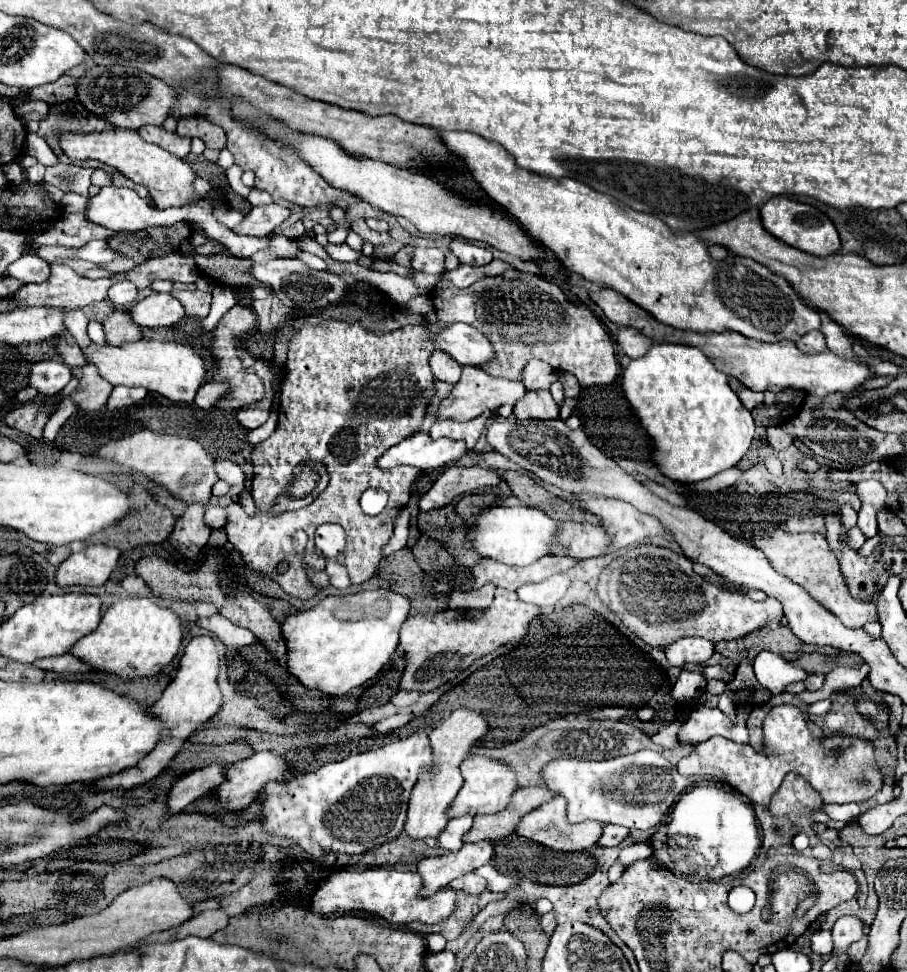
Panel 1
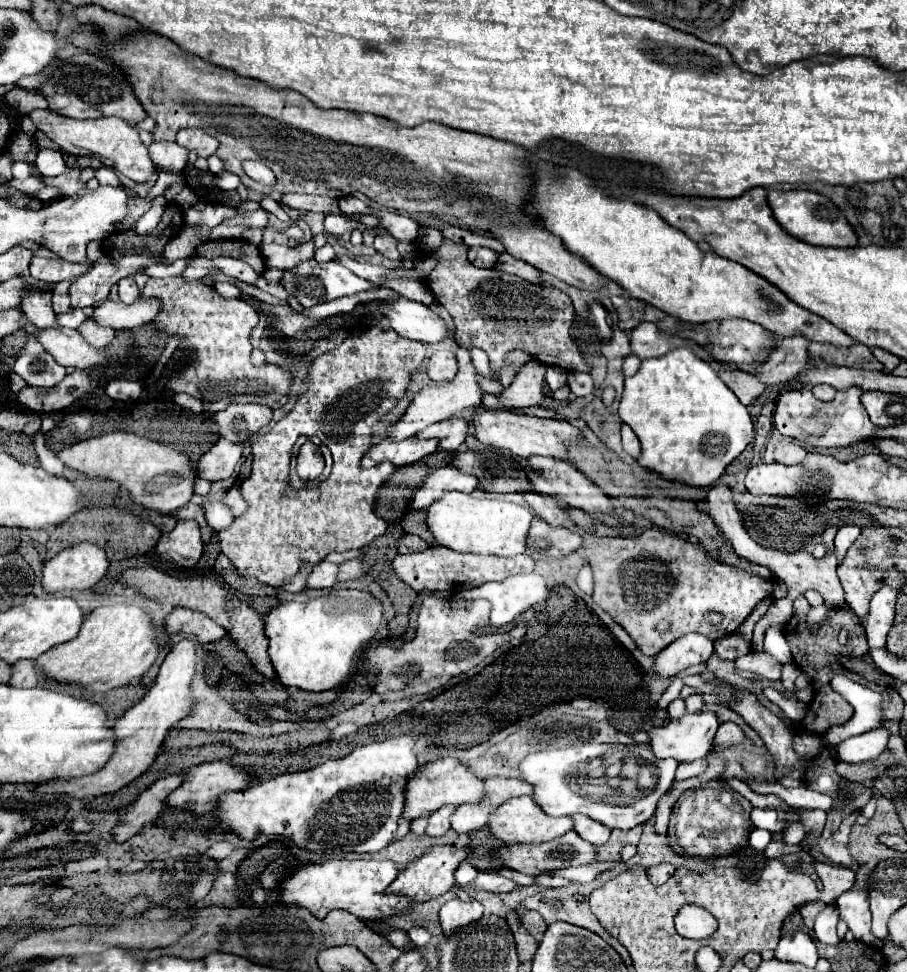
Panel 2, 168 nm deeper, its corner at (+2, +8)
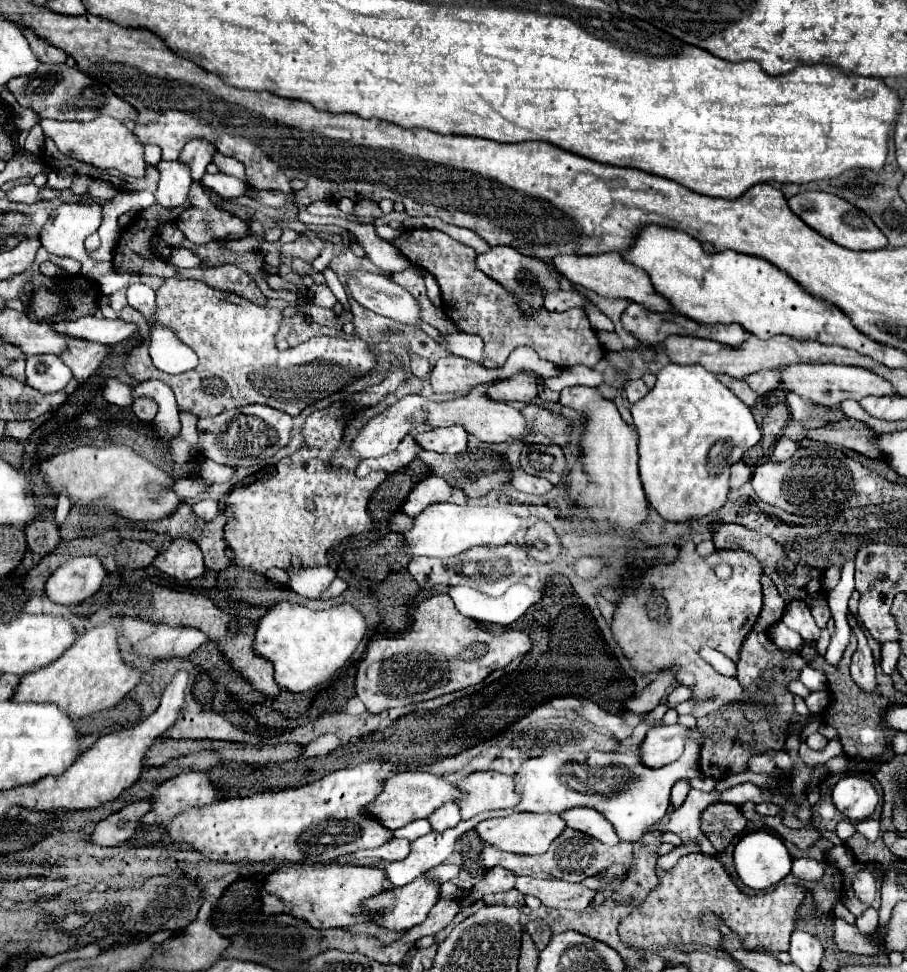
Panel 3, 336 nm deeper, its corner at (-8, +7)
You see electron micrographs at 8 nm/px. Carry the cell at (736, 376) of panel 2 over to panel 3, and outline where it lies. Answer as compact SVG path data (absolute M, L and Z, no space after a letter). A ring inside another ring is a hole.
M717 375L717 379L719 379L727 389L731 389L743 403L747 403L749 407L753 407L757 395L755 395L741 379L735 379L735 377L729 377L729 375Z

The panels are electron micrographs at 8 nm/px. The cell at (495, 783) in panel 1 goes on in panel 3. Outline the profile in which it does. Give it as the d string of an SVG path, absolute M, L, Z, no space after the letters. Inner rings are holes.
M407 771L407 773L397 773L389 779L385 779L383 789L379 797L367 805L367 813L371 817L379 817L379 823L391 831L415 821L415 819L425 819L429 817L435 809L439 809L447 801L457 801L463 797L463 791L459 791L453 783L449 783L441 775L431 775L431 773L421 773L421 771Z

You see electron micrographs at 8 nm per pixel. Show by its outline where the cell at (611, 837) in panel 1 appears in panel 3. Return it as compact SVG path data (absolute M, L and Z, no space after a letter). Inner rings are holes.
M575 807L561 813L563 821L567 821L567 827L577 829L581 833L587 833L591 837L597 837L605 845L617 845L619 837L615 833L615 827L595 809L591 807Z

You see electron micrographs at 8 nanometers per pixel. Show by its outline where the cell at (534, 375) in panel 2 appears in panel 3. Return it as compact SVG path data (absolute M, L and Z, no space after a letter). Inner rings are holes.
M517 373L509 379L499 379L493 385L485 389L485 395L495 401L511 403L529 403L533 397L537 397L537 377L527 373Z

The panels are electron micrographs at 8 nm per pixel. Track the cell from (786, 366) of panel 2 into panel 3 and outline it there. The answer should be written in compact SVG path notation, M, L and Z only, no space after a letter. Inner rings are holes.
M767 369L767 371L759 371L759 373L751 373L751 377L743 379L757 395L763 395L767 391L773 391L777 387L781 387L779 381L779 369Z

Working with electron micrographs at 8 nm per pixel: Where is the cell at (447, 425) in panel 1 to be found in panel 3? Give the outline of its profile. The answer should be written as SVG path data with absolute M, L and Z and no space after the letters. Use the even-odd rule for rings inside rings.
M459 425L443 427L443 429L431 429L425 433L415 435L415 441L419 447L435 453L461 453L467 449L467 431Z

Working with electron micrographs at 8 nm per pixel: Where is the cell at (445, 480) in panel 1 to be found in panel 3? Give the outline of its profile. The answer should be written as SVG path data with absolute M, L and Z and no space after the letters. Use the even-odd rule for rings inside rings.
M427 477L421 483L417 483L417 487L409 493L407 501L401 507L401 513L409 515L409 517L417 517L425 507L429 507L433 503L465 505L467 497L461 489L449 487L447 481L441 477Z

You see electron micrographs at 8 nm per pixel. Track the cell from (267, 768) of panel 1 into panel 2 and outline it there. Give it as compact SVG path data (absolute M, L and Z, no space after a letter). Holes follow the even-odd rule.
M207 762L207 764L199 764L189 768L189 774L185 774L185 782L181 784L181 788L173 790L167 804L175 806L179 810L189 810L195 814L205 814L205 812L215 812L217 810L217 800L223 792L235 792L235 790L245 790L249 788L249 784L255 778L251 774L247 774L241 766L235 766L231 762Z

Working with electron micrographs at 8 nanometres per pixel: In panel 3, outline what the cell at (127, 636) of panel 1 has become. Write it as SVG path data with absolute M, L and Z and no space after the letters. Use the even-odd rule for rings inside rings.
M101 625L85 631L75 639L57 661L45 669L27 673L19 681L13 701L31 703L55 703L69 717L87 717L95 711L115 707L141 679L141 671L123 663L117 649L117 631L113 625Z

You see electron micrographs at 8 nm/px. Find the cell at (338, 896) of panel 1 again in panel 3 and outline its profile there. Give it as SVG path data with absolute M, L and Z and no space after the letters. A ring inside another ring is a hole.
M331 865L331 867L283 867L273 871L261 887L261 911L263 915L297 915L315 929L349 927L355 923L367 923L373 915L361 909L361 903L383 891L381 883L385 871L379 867L361 865Z

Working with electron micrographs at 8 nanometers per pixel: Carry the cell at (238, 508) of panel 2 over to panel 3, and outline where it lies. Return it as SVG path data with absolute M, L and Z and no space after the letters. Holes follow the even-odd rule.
M181 503L171 517L145 523L147 531L157 531L157 533L167 533L171 539L189 539L199 545L203 551L203 561L205 569L211 571L221 571L229 567L229 559L225 557L227 545L223 545L223 527L227 523L227 513L221 513L215 521L207 523L201 517L197 517L191 509L191 505Z

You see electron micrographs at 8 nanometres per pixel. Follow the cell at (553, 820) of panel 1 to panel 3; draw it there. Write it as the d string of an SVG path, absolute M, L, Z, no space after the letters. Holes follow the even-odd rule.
M511 813L507 817L499 819L487 819L475 825L477 835L497 849L503 849L507 853L519 853L519 855L539 855L549 849L555 837L559 837L565 829L565 821L559 815L553 813Z

